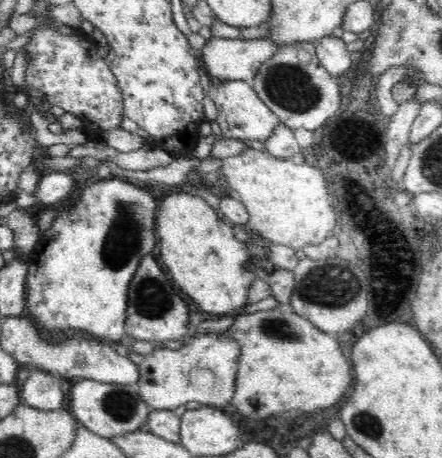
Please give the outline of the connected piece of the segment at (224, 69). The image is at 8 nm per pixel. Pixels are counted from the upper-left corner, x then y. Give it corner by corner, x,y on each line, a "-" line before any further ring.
213,37
199,51
199,60
204,64
209,78
249,80
259,66
278,52
277,43
271,39
229,39

